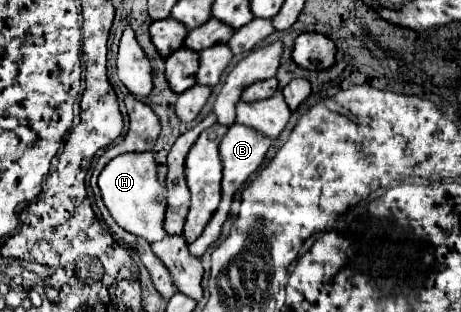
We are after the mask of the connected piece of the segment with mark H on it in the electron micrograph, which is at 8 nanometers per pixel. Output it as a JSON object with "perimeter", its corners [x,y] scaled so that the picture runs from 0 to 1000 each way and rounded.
{"perimeter":[[[330,484],[269,490],[269,497],[247,503],[221,542],[221,554],[213,567],[213,593],[217,593],[226,657],[234,663],[239,689],[252,702],[252,715],[265,734],[273,734],[299,760],[312,760],[325,779],[360,760],[360,740],[356,740],[356,683],[364,670],[360,606],[343,580],[338,516],[334,516]]]}

